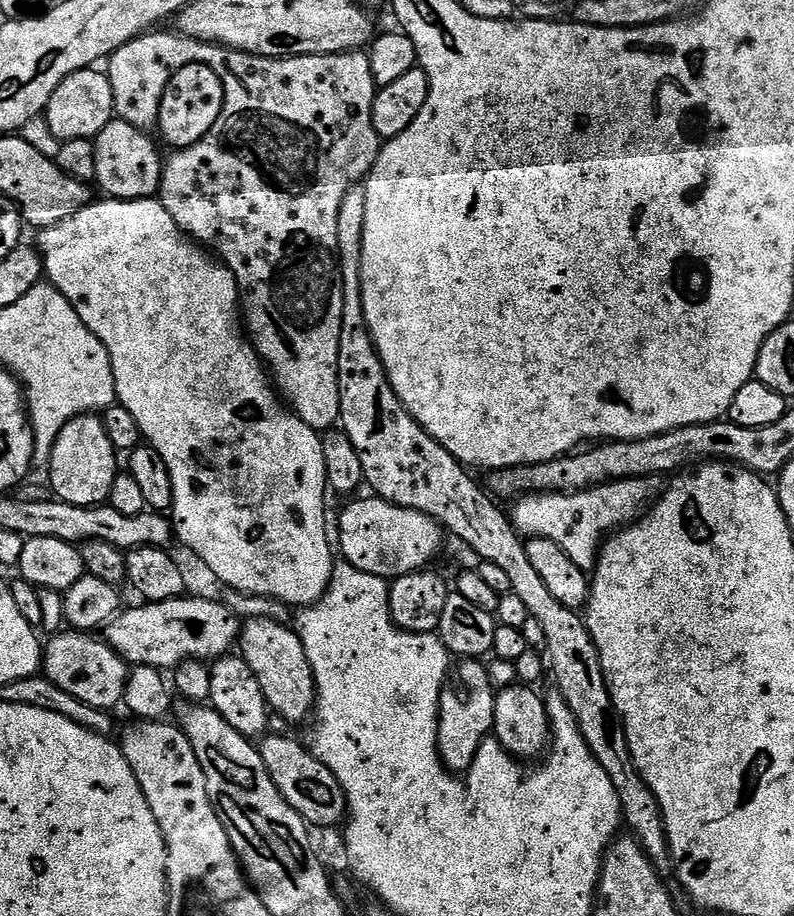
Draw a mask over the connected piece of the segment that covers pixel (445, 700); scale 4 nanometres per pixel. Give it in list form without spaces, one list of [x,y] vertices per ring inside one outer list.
[[[464,658],[449,671],[440,695],[440,721],[438,722],[438,750],[445,768],[453,774],[463,774],[474,762],[478,746],[493,735],[494,702],[492,676],[476,658]]]

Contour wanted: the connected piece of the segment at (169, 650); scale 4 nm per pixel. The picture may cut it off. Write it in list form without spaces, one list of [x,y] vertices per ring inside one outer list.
[[[181,598],[137,605],[137,608],[125,607],[102,629],[109,647],[129,665],[175,670],[184,660],[215,662],[237,647],[242,620],[220,600]]]

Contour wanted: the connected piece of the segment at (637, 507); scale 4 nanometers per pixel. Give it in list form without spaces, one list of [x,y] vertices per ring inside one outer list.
[[[651,479],[611,480],[608,484],[599,484],[596,488],[587,488],[581,492],[542,492],[521,496],[510,508],[512,525],[521,537],[550,538],[558,542],[566,554],[570,554],[577,566],[585,570],[595,569],[596,558],[601,547],[613,532],[635,524],[648,511],[657,495]]]

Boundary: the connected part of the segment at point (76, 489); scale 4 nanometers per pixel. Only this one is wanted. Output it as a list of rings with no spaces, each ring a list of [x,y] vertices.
[[[81,414],[67,422],[58,434],[46,465],[46,480],[57,500],[87,508],[104,506],[109,503],[118,475],[116,459],[118,453],[106,434],[103,419],[96,414]]]

